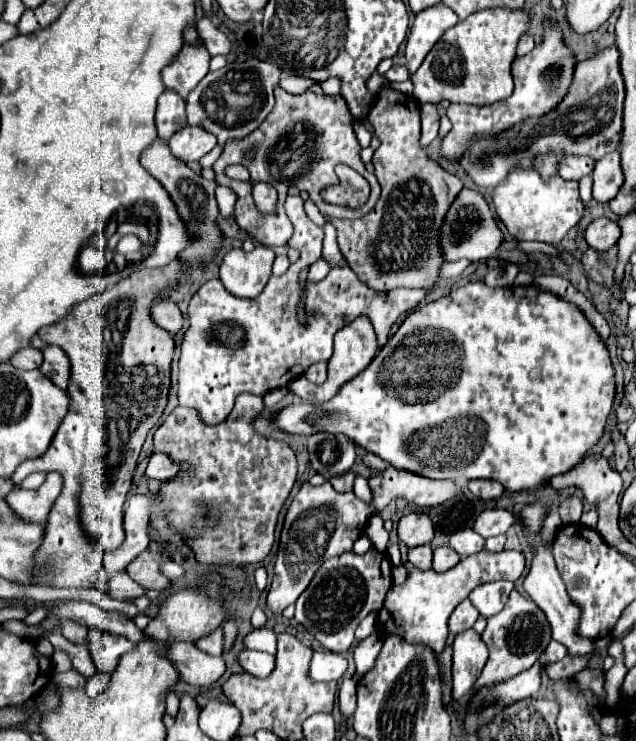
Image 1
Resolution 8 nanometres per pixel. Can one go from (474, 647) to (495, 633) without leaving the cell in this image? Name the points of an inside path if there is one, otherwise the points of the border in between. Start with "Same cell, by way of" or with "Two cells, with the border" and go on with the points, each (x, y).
Two cells, with the border (470, 696), (476, 680), (478, 680), (486, 665), (489, 654), (488, 647), (484, 644), (481, 635)

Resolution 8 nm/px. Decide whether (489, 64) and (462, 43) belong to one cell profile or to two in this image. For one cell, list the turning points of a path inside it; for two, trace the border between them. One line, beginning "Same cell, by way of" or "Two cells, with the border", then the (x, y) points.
Same cell, by way of (478, 54)

